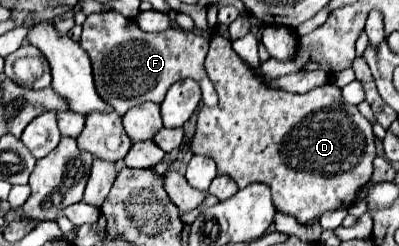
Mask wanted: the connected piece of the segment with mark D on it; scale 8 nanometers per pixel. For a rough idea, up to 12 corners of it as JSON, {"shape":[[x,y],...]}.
{"shape":[[211,39],[219,105],[191,141],[302,224],[373,177],[371,123],[335,83],[273,89]]}

